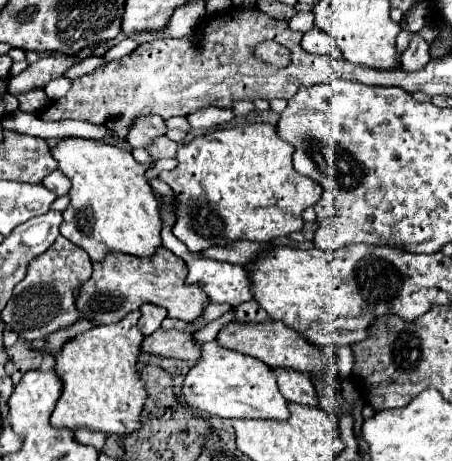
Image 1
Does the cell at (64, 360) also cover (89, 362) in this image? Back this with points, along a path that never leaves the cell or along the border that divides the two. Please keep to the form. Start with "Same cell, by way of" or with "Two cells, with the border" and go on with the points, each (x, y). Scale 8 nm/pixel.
Same cell, by way of (76, 366)

